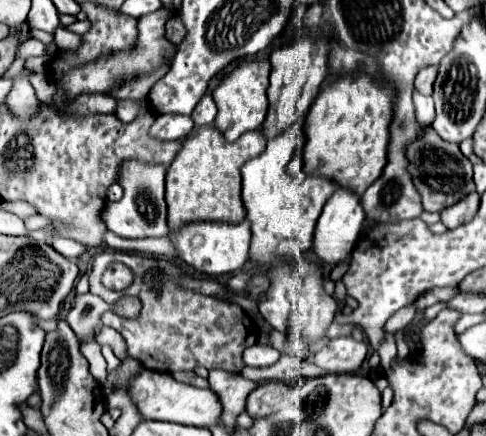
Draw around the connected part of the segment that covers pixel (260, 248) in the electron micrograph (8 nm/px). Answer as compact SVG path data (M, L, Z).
M304 119L294 123L286 133L268 139L264 153L252 157L242 165L242 201L246 205L246 219L252 223L250 257L260 263L280 259L296 259L312 249L316 221L326 199L338 189L330 177L322 175L292 175L286 167L304 141Z

